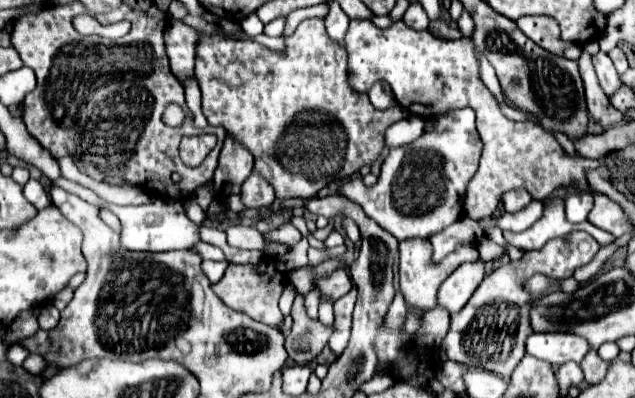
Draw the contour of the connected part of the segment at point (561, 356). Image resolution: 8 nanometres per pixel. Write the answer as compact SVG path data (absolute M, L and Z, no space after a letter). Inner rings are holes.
M534 332L526 340L526 352L552 366L562 366L570 360L582 362L588 350L584 338L568 332Z

